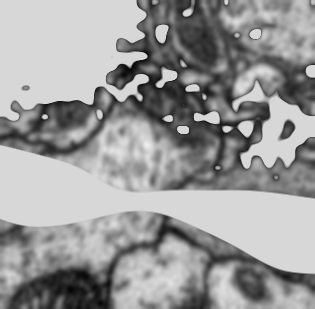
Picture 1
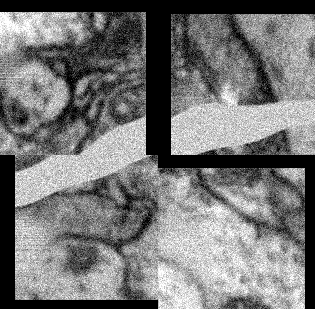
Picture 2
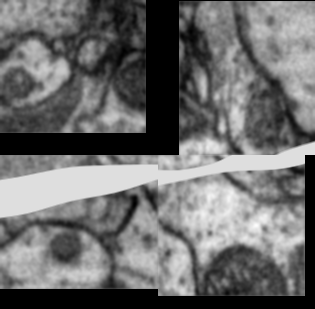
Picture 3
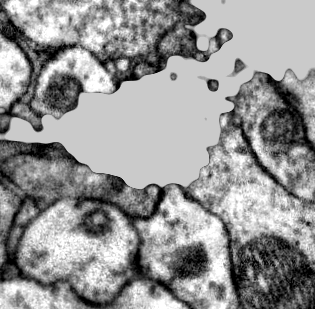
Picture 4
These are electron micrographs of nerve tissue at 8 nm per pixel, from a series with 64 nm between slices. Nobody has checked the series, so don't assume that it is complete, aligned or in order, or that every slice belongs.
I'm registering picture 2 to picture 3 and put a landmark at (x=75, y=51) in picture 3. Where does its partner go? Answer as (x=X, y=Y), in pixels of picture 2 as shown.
(x=73, y=77)

